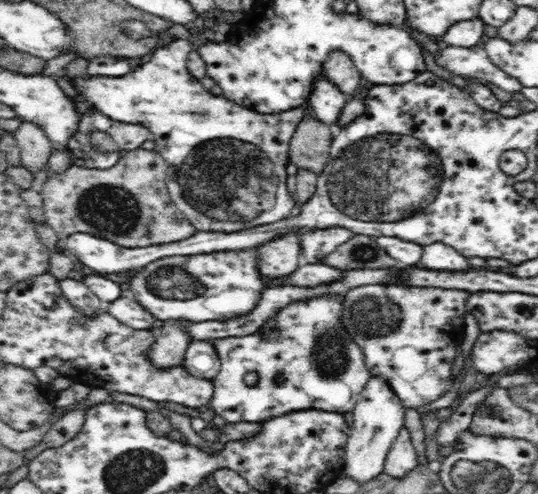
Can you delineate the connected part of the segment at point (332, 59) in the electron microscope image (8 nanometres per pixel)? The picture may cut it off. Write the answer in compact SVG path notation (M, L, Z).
M339 49L330 51L321 71L342 93L352 94L360 85L361 73L350 56Z

